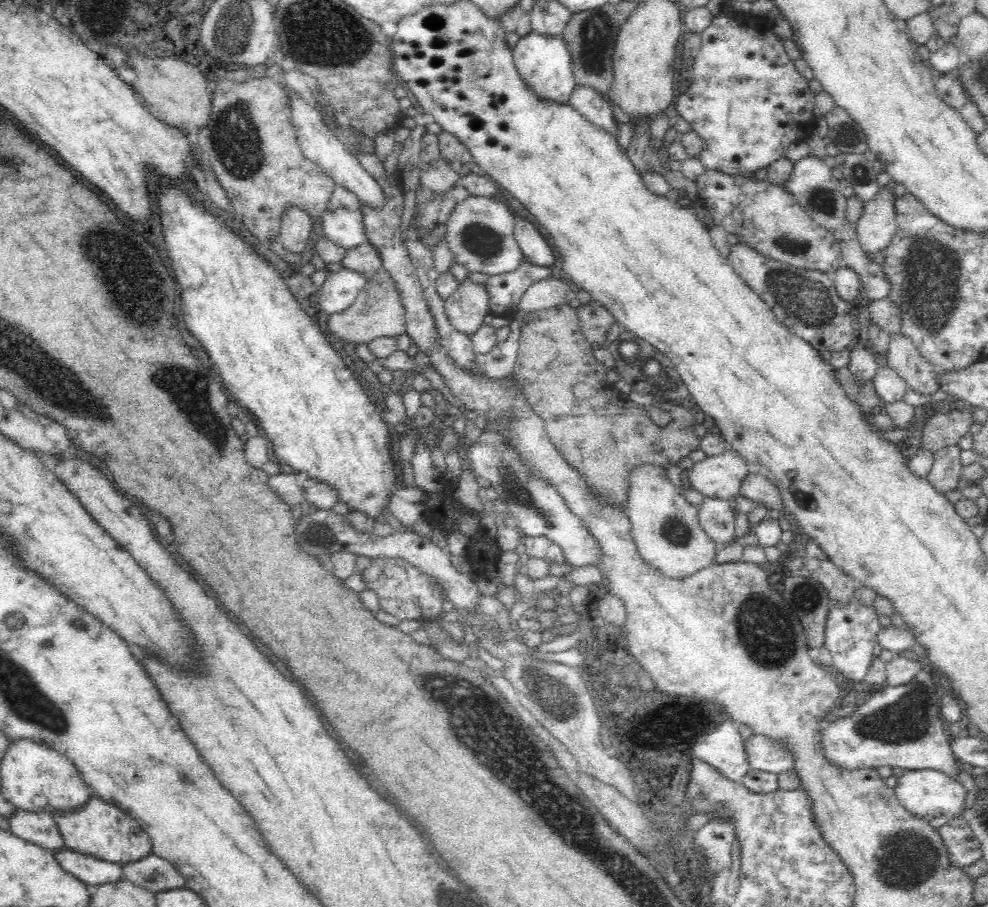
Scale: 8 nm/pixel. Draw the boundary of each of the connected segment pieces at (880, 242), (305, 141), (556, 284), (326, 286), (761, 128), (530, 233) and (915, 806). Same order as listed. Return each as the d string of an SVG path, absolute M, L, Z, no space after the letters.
M889 184L883 188L880 187L870 200L864 202L862 216L856 222L855 229L857 230L859 244L867 255L882 252L890 244L897 229L896 207L894 206L896 198L892 184Z
M291 89L288 90L288 93L290 93L290 103L292 103L295 135L304 158L318 165L334 181L335 185L349 190L363 206L373 208L376 212L384 210L388 197L382 185L374 179L374 175L366 172L354 153L347 148L344 142L338 140L335 132L324 124L321 116L307 102L304 102Z
M551 275L548 278L542 278L524 292L519 302L519 310L528 313L558 306L557 304L564 301L568 291L568 286L560 278L554 278Z
M344 267L326 278L321 286L322 294L315 301L329 316L337 314L354 302L366 284L367 279L362 274Z
M724 8L719 15L714 16L708 28L701 32L701 47L695 57L693 65L693 79L686 92L679 93L676 98L674 117L682 117L691 124L691 128L702 137L702 150L699 152L699 160L706 170L715 170L726 173L755 173L761 168L766 168L775 160L780 160L786 154L786 148L790 144L804 142L815 128L816 116L814 116L815 93L808 85L808 79L804 78L796 68L792 58L788 57L784 42L770 31L770 24L761 21L762 18L742 9Z
M515 219L513 235L524 254L525 261L546 267L550 267L555 262L550 246L532 222L528 220L518 222Z
M934 770L906 771L897 779L893 790L900 805L918 818L929 819L942 814L948 818L959 817L965 810L966 790L964 786Z

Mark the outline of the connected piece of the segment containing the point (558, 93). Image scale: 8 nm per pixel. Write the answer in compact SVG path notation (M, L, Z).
M533 30L520 38L512 48L514 65L522 82L537 98L550 104L569 104L570 96L578 85L574 76L572 58L561 36L542 36Z

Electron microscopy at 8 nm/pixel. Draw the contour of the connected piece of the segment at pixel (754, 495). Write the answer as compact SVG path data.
M752 470L740 486L740 494L759 502L770 510L782 511L783 504L779 490L764 475Z

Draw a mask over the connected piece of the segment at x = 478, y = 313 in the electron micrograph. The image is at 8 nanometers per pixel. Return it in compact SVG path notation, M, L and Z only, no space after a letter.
M468 280L449 298L444 299L444 309L452 327L471 337L489 314L486 281L478 284Z

